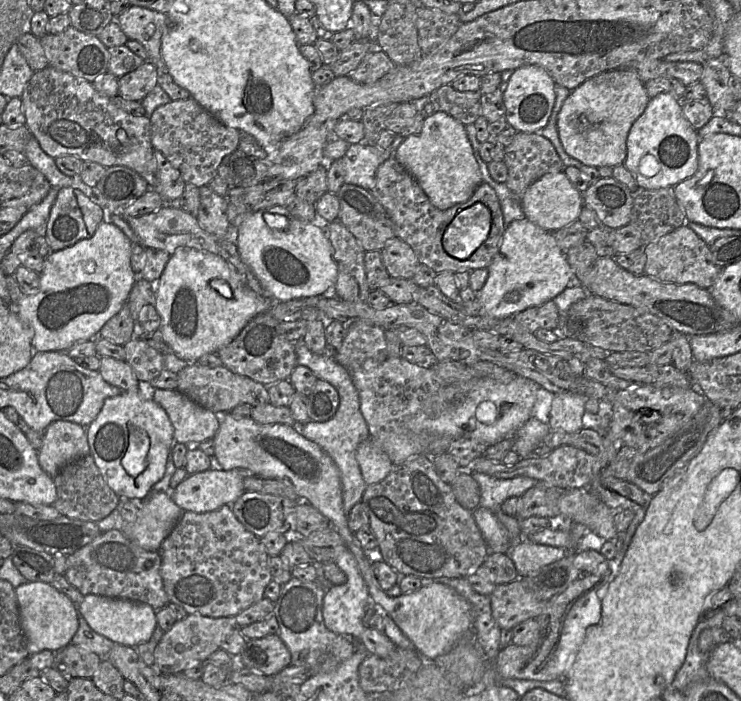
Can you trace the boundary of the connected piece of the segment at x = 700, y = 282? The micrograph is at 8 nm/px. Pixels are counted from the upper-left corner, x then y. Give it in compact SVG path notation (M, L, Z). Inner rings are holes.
M686 224L645 244L644 252L646 255L644 274L663 282L694 284L708 289L722 271L714 262L709 246Z

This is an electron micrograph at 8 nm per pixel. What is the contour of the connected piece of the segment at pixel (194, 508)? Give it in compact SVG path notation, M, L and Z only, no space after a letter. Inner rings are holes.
M246 469L214 470L188 475L175 489L170 491L173 501L185 512L204 513L232 505L244 492L245 477L255 475Z

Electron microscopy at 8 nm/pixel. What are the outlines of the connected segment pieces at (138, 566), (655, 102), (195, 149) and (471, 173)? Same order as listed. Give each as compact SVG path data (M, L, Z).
M120 528L101 533L93 541L67 556L64 573L83 596L100 595L145 603L156 611L168 606L169 598L160 575L161 556L131 541Z
M660 93L649 100L644 112L632 124L623 164L640 188L674 187L697 171L698 142L696 130L683 115L682 100L669 93Z
M193 98L171 100L155 109L149 118L151 142L178 169L186 183L196 187L208 185L226 155L238 149L240 130L227 127L200 106Z
M438 111L426 117L420 131L405 138L400 144L395 158L439 210L466 202L483 182L465 125L446 112Z

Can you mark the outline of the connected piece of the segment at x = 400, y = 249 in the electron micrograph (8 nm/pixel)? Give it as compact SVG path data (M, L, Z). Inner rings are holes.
M398 237L381 250L383 264L391 278L412 279L420 265L414 250Z

